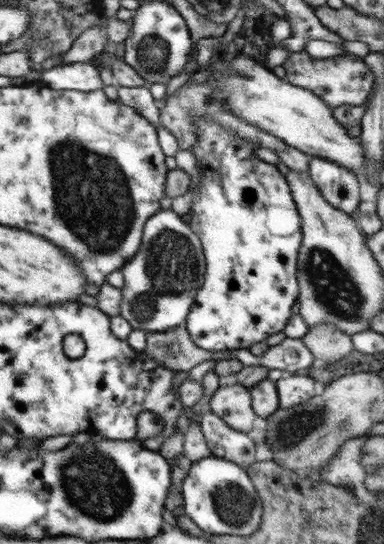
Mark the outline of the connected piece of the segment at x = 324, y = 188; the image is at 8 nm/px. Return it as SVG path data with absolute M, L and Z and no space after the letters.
M313 158L309 176L323 198L338 210L354 212L358 206L358 177L354 172L324 158Z

